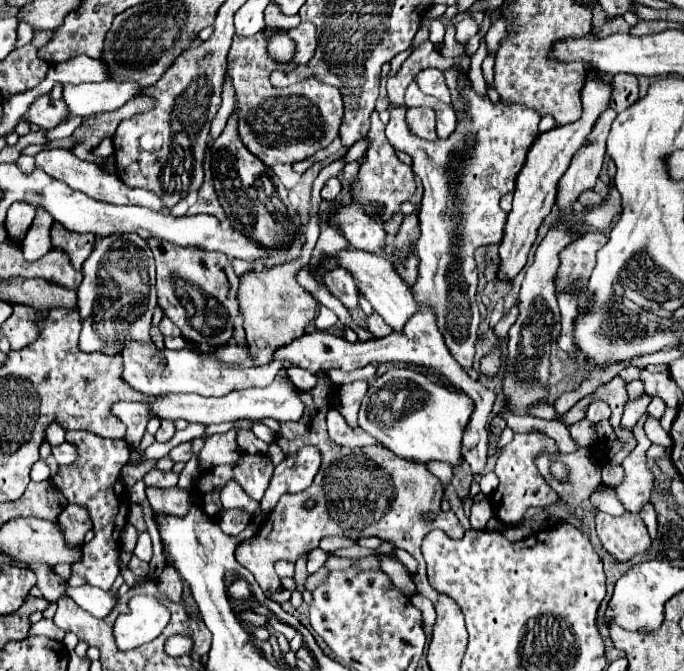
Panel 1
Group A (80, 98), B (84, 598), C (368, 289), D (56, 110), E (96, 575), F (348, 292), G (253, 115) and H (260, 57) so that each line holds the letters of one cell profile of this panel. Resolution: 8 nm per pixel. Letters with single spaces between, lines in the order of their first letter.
A
B
C
D
E
F
G H

